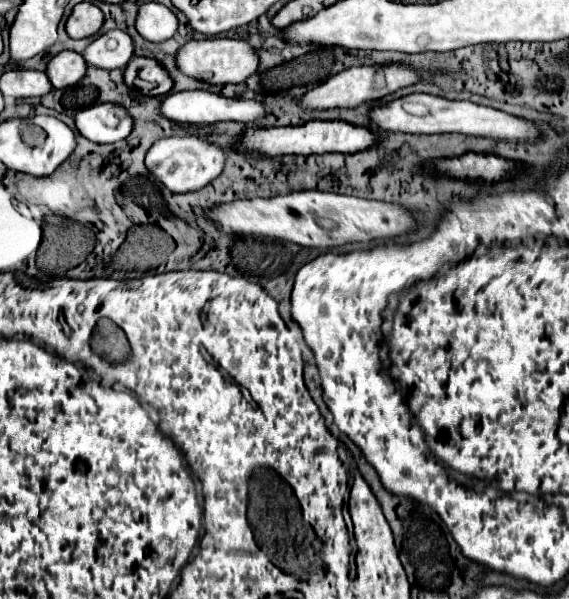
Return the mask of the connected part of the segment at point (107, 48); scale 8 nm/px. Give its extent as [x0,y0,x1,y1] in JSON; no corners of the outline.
[82,30,134,70]

